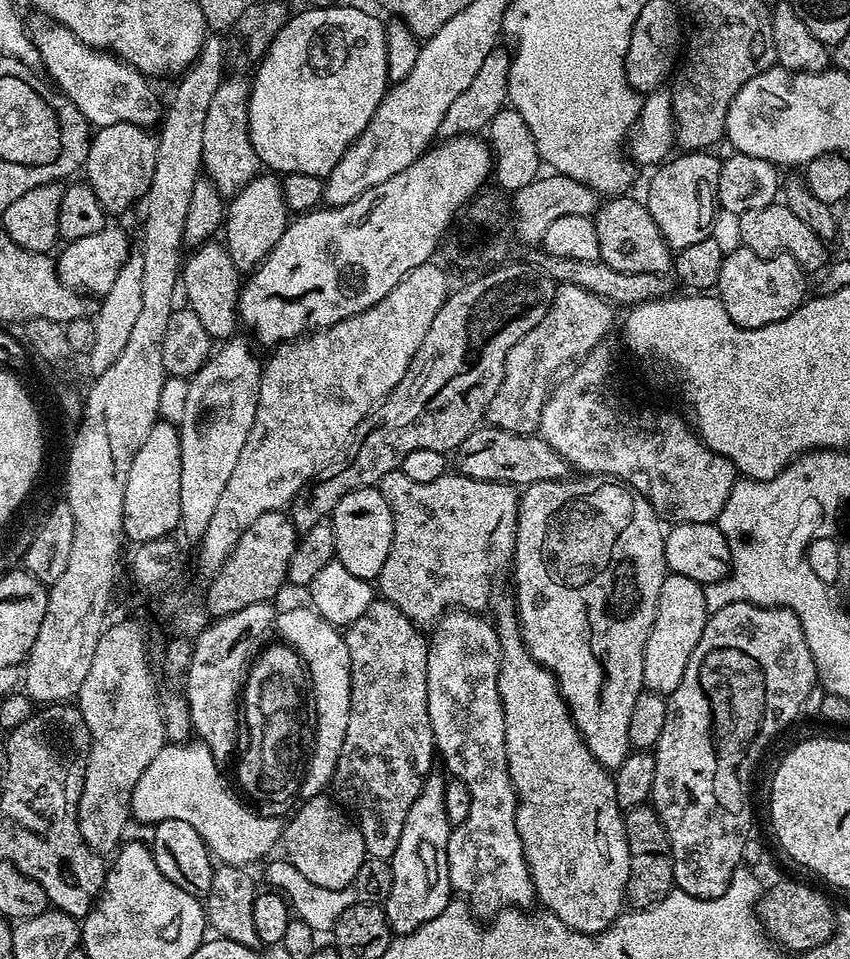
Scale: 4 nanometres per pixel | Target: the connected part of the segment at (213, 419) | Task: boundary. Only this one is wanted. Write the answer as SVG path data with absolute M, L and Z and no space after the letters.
M229 338L223 341L209 356L202 370L190 377L186 390L186 410L182 410L182 419L178 422L182 446L179 531L185 532L192 542L198 542L206 534L206 526L210 526L210 517L218 506L218 498L222 498L222 490L226 490L226 481L230 479L230 473L238 462L238 454L242 454L242 446L246 446L246 438L254 426L254 414L260 397L262 360L252 353L253 345L247 339L240 339Z

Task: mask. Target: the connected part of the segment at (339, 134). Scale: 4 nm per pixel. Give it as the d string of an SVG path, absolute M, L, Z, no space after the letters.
M331 6L328 8L305 7L304 12L289 15L286 26L278 30L274 42L264 52L264 57L259 64L255 65L256 77L251 77L250 91L248 94L248 134L254 150L258 154L261 165L265 169L276 174L287 174L297 172L298 174L310 174L325 178L330 174L334 166L350 145L352 145L359 135L366 130L367 123L374 117L374 112L384 98L385 92L390 87L388 79L388 63L386 62L386 36L384 34L385 21L379 20L376 16L371 16L368 12L363 12L360 8L338 8Z

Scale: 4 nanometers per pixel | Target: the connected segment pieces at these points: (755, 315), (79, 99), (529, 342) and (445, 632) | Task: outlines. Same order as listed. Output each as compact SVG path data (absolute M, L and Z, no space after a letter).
M743 246L725 255L722 266L718 270L718 282L714 292L722 302L726 314L740 328L761 328L774 322L782 322L794 310L798 310L806 299L808 284L804 269L794 262L794 258L786 255L759 256L754 250Z
M40 23L44 24L31 29L32 41L36 43L40 63L45 71L48 70L47 75L50 77L51 83L64 93L66 99L74 102L74 106L78 106L81 114L88 119L89 125L105 128L115 124L136 124L140 128L151 129L152 124L156 126L161 123L162 102L160 106L160 100L156 97L155 90L148 85L151 83L137 68L131 68L127 62L119 60L110 52L101 52L99 48L86 46L74 34L70 34L70 30L63 28L61 24Z
M559 285L552 305L546 310L546 318L542 318L530 334L518 338L518 342L510 346L504 363L502 386L498 386L498 394L494 394L494 400L490 402L487 423L523 436L535 433L540 427L542 406L554 387L552 375L560 371L563 373L569 365L587 356L603 341L600 339L612 326L612 312L613 305L598 298L598 294L590 294L580 286Z
M449 610L436 621L431 629L432 636L428 640L428 661L426 662L426 690L428 691L428 713L430 714L430 726L434 734L434 742L439 759L444 759L448 767L449 777L466 782L466 790L470 790L470 818L466 822L455 825L450 834L448 843L448 869L450 870L450 882L453 893L459 894L466 901L469 908L477 917L495 917L496 913L505 910L528 910L533 907L536 900L536 891L532 885L532 875L528 873L528 863L524 857L522 838L518 838L518 826L516 825L516 791L510 778L510 770L506 762L506 732L504 726L504 715L502 714L502 702L498 694L498 670L500 669L500 643L495 627L487 619L475 612L463 610Z

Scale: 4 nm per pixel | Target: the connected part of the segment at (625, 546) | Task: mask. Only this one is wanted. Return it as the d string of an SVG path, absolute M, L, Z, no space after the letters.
M584 474L580 480L565 478L562 480L547 480L537 484L529 484L520 492L520 509L518 510L518 526L516 527L516 554L514 569L516 568L516 617L520 619L520 633L528 653L556 677L564 702L568 705L568 713L576 723L584 745L598 758L603 768L615 770L622 766L627 758L630 745L628 730L630 728L630 714L634 711L634 702L638 702L644 686L644 651L646 638L654 626L654 618L658 610L658 598L662 594L662 582L669 575L666 566L666 546L664 545L665 525L660 516L650 506L645 496L639 496L631 488L612 478L601 478L596 474Z

